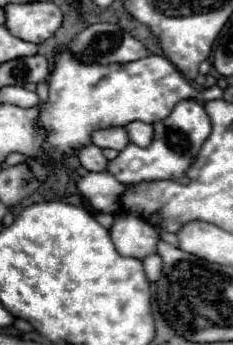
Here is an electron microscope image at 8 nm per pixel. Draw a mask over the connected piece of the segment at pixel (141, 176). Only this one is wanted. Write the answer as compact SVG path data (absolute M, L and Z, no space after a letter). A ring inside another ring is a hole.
M185 99L183 103L177 103L173 107L167 119L153 123L153 131L155 135L149 147L137 147L129 143L123 151L119 151L119 155L113 161L107 163L107 171L125 185L135 185L141 181L159 181L159 179L173 179L173 181L177 179L181 183L187 183L189 179L185 177L185 169L189 169L203 141L211 133L211 123L205 109L197 101ZM187 141L189 141L189 149L187 149ZM191 153L193 153L193 159L191 159Z

